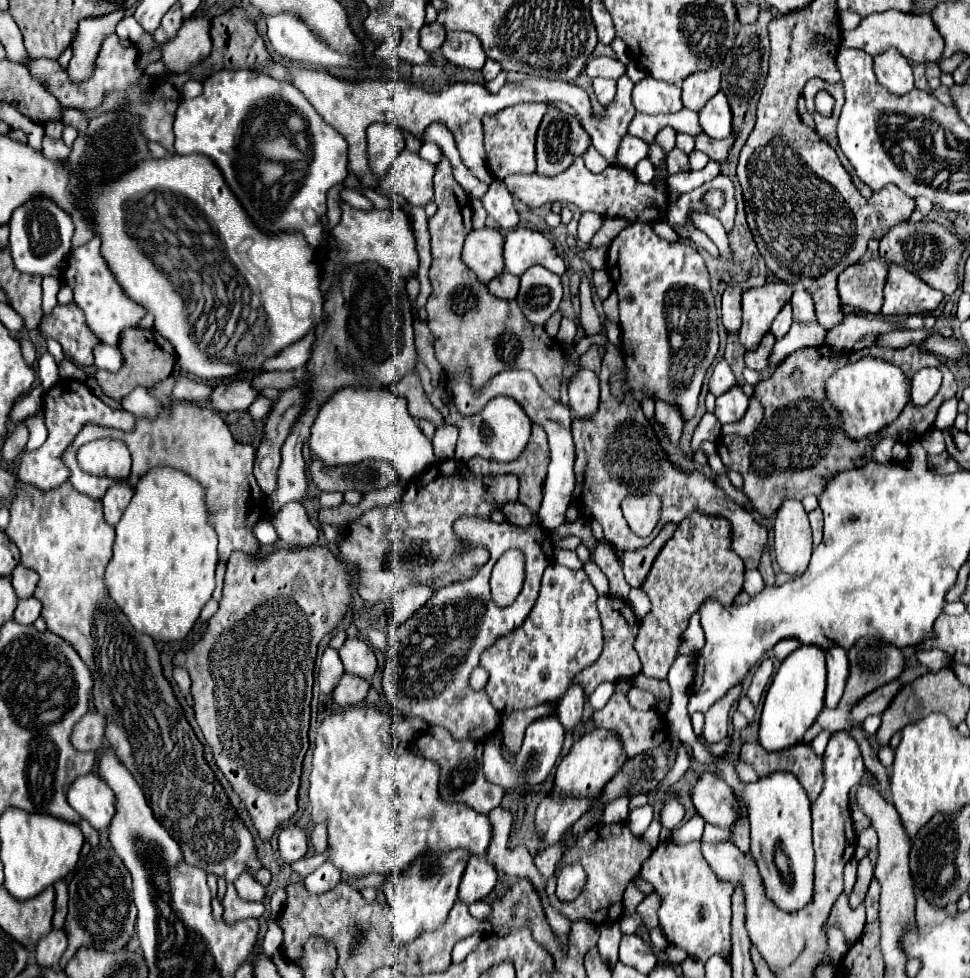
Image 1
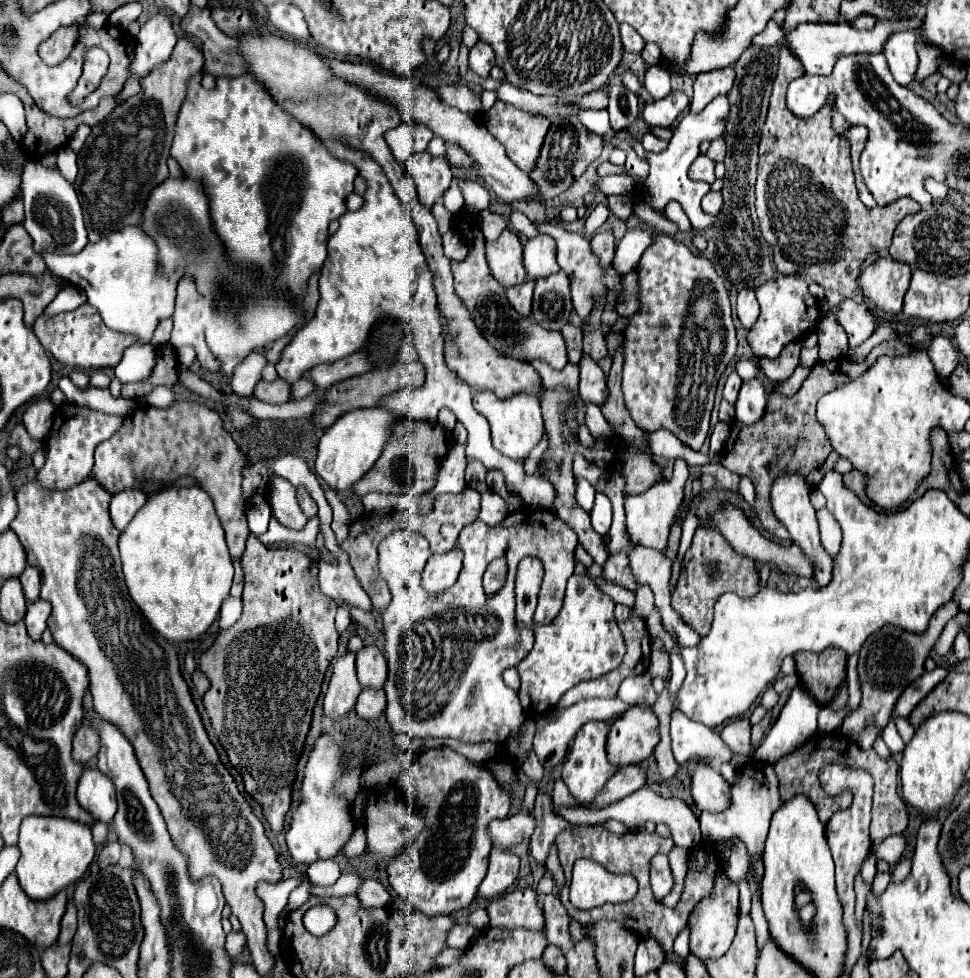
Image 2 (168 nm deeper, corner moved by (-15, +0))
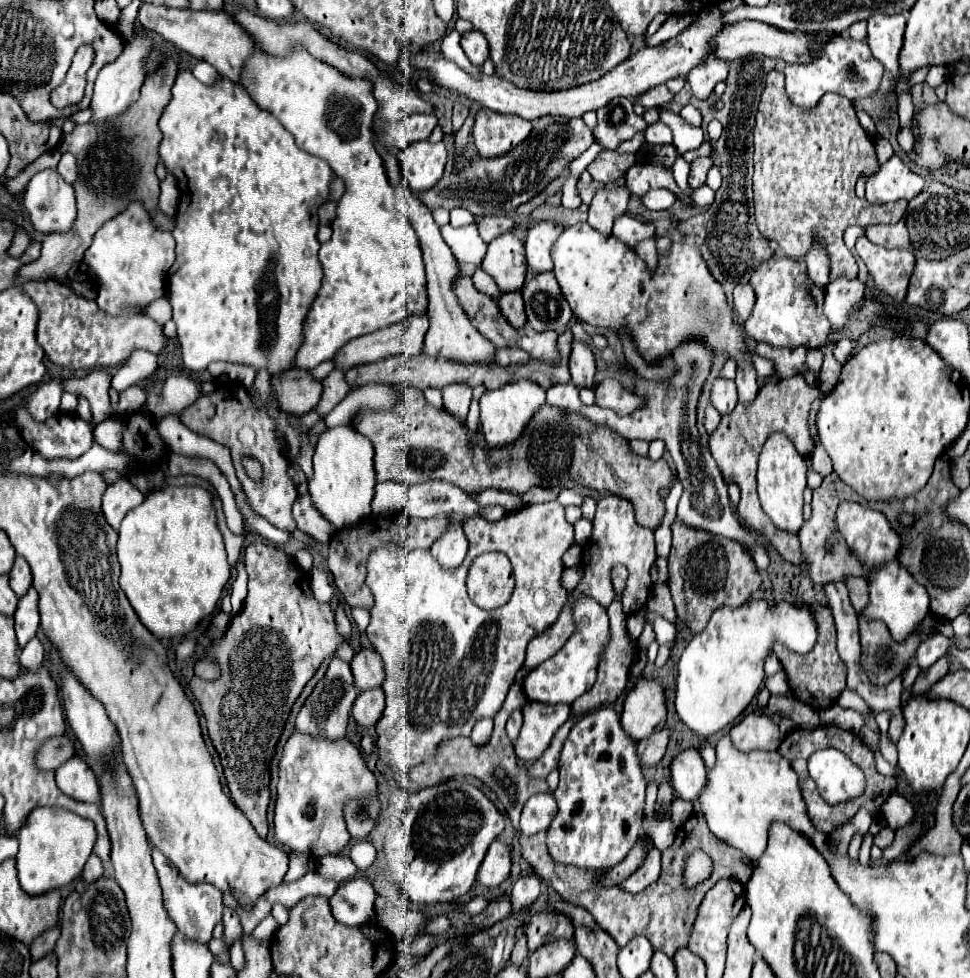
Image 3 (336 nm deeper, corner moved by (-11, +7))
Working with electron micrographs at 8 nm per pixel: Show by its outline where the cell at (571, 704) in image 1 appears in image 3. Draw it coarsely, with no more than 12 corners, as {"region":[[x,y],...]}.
{"region":[[611,707],[559,759],[555,861],[615,867],[637,843],[645,779]]}

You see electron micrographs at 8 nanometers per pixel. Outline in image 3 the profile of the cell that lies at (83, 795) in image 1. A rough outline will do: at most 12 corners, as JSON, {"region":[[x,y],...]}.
{"region":[[75,755],[55,771],[59,789],[83,803],[101,803],[99,781]]}

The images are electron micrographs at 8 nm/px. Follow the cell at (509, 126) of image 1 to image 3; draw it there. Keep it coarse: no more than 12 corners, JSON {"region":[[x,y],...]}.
{"region":[[483,109],[473,143],[501,157],[525,141],[531,121]]}

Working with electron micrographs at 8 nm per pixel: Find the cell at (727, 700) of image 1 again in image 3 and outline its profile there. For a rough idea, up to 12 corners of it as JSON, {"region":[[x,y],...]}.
{"region":[[749,713],[729,737],[743,753],[773,751],[783,741],[767,715]]}

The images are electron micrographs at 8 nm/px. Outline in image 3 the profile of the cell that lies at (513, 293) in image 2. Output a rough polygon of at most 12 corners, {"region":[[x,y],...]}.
{"region":[[521,291],[501,293],[499,309],[511,325],[527,323]]}

